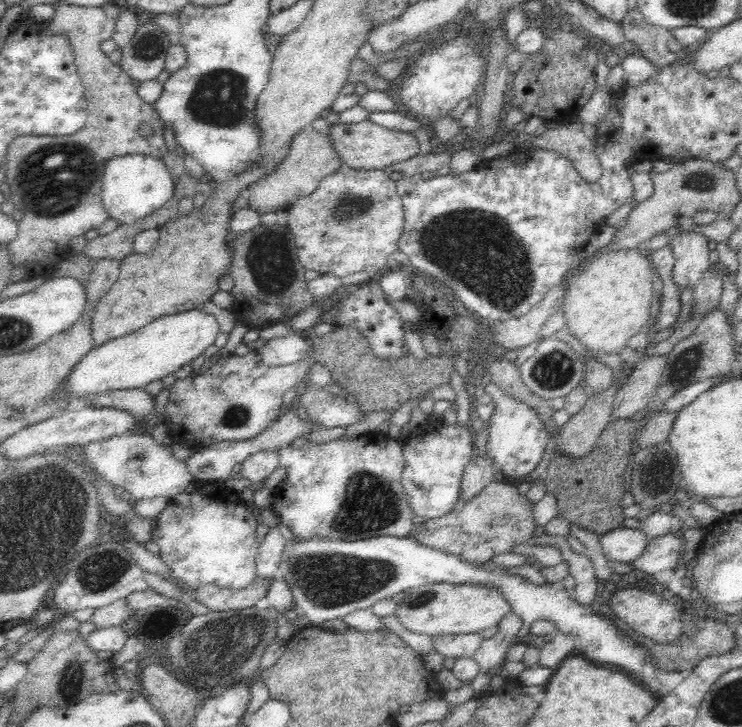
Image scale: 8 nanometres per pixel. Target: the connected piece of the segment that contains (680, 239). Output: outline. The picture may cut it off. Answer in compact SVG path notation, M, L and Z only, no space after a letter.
M698 233L676 235L670 241L675 258L672 281L678 285L680 294L686 287L693 288L704 276L704 272L711 268L708 242L706 237Z

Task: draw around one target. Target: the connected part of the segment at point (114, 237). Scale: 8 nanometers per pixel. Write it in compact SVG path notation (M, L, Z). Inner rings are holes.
M136 221L133 225L120 225L106 235L88 240L82 254L94 263L104 258L124 260L133 253L135 236L146 230L146 222Z

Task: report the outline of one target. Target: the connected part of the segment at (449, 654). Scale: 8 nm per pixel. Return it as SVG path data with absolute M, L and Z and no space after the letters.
M480 633L466 635L448 635L432 638L434 649L442 654L444 658L473 658L482 646L482 636Z

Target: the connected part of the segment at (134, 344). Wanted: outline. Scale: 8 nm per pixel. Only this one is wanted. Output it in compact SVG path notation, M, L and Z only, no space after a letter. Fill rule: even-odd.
M200 309L158 317L134 332L89 350L80 362L72 366L70 374L60 380L62 384L56 388L56 392L44 399L47 402L60 402L64 397L70 403L72 399L92 400L96 395L113 390L144 388L155 380L168 377L180 366L192 362L205 348L213 344L220 331L214 315Z

